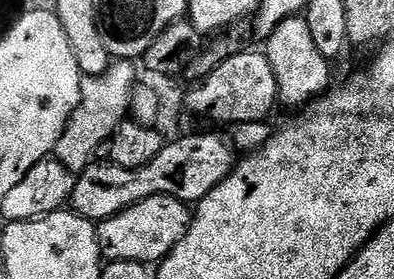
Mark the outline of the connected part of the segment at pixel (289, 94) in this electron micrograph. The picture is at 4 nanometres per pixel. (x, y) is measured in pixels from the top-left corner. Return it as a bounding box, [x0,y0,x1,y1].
[264,16,331,110]

